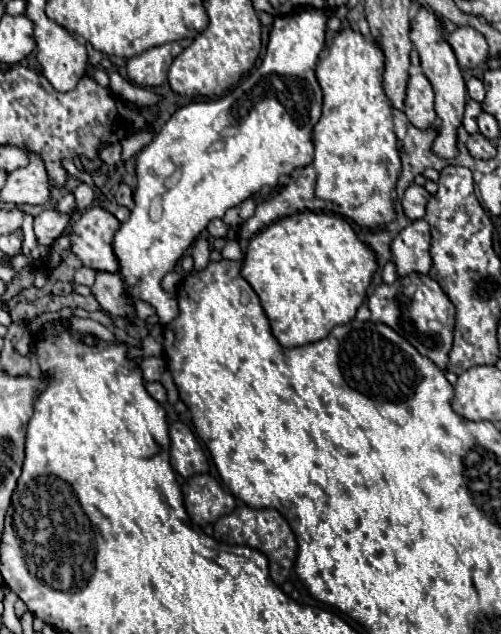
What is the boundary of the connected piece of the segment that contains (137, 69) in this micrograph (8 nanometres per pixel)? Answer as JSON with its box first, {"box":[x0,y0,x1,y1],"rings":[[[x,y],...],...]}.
{"box":[128,38,192,86],"rings":[[[192,38],[154,46],[128,60],[128,78],[140,86],[160,86],[166,80],[172,60],[190,46]]]}

